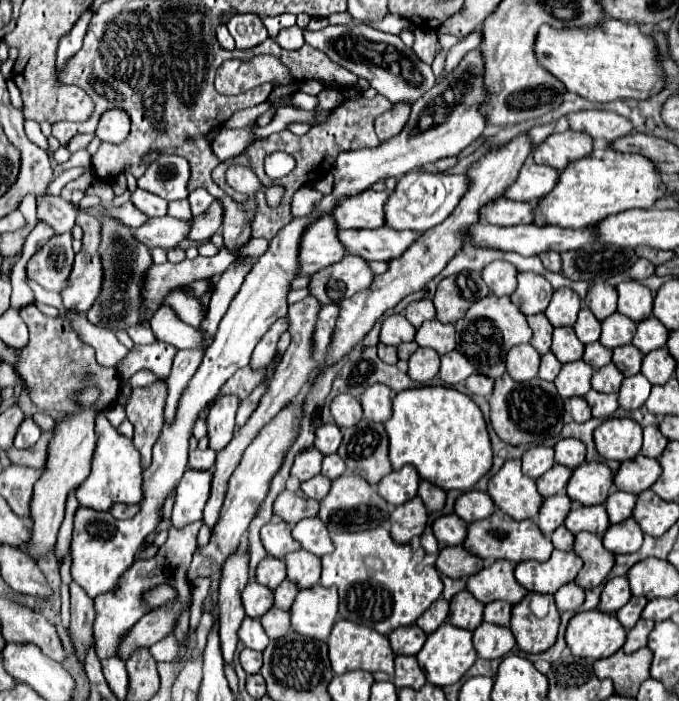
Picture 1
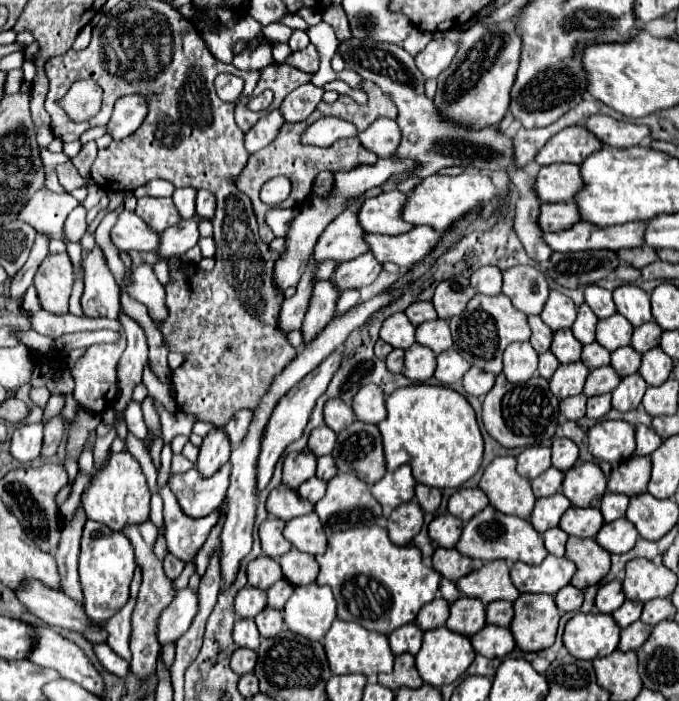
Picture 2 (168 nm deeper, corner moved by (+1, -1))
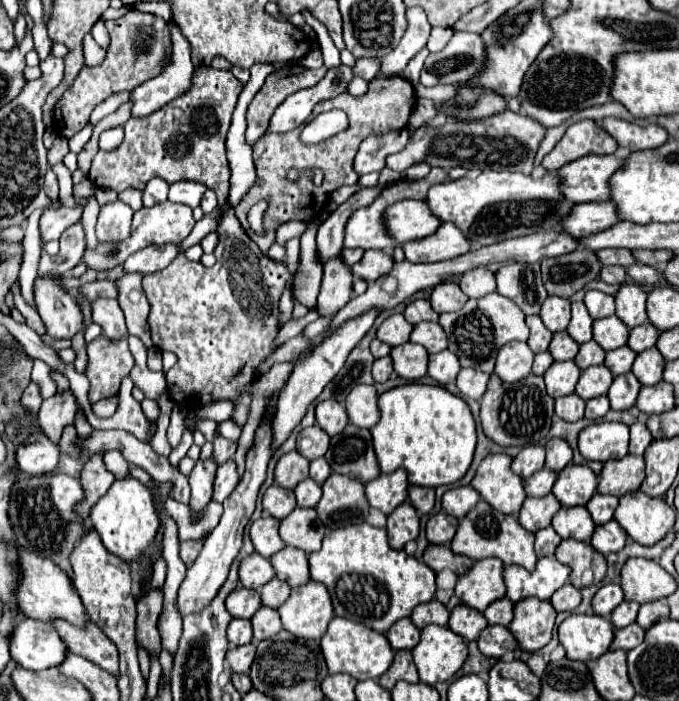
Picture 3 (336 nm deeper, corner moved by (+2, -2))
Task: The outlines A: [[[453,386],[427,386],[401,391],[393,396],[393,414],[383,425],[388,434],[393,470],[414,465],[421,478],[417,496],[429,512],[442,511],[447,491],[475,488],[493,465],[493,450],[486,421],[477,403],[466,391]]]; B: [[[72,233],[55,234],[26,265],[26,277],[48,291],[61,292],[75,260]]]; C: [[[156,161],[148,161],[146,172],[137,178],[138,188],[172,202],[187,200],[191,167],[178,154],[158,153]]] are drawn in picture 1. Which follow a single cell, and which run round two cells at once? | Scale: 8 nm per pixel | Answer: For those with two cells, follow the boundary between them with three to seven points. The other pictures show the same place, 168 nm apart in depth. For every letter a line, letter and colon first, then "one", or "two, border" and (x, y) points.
A: two, border (421, 480), (428, 480), (446, 491)
B: one
C: one

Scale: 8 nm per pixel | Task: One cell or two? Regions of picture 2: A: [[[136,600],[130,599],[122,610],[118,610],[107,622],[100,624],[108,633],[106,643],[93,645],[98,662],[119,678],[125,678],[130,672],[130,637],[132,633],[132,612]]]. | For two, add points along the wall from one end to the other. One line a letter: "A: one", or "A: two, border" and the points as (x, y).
A: two, border (106, 642), (112, 651), (129, 661)

